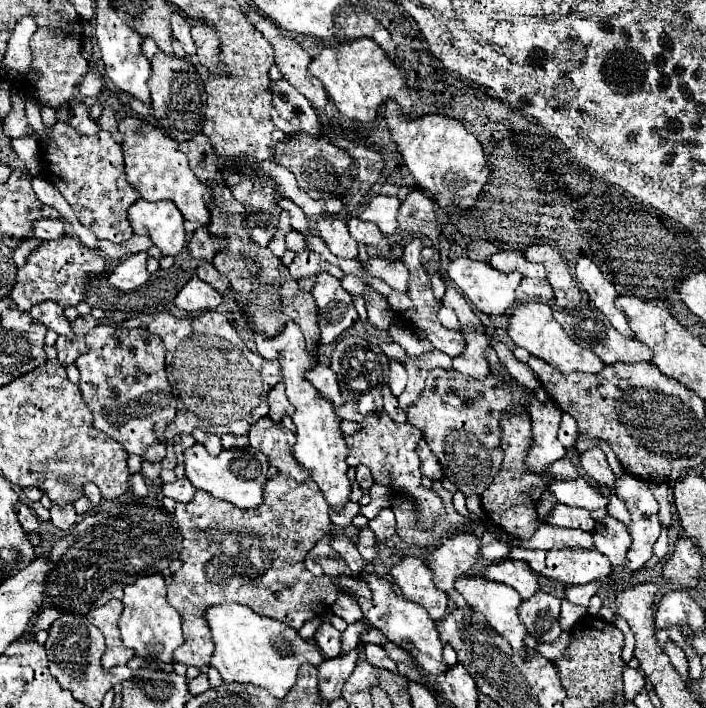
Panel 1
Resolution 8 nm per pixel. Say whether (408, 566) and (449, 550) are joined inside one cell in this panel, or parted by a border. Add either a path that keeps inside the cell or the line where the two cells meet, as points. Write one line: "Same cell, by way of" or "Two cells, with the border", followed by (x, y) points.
Two cells, with the border (426, 560), (427, 565), (432, 569), (434, 582), (436, 583), (436, 586), (442, 592), (445, 592), (447, 594), (451, 602)

